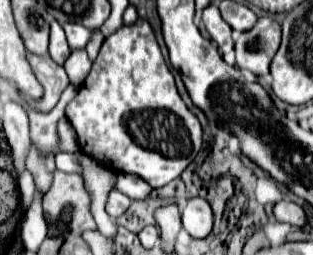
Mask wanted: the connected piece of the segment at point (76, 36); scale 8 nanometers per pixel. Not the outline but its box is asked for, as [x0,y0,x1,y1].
[62,23,90,49]

